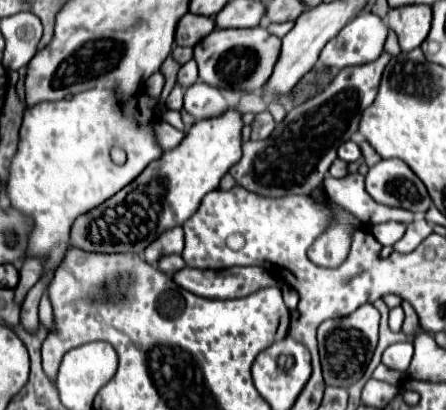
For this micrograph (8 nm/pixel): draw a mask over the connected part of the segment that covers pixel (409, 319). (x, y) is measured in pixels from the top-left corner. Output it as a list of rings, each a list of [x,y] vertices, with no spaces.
[[[401,303],[401,307],[403,307],[403,311],[405,311],[405,321],[403,321],[403,333],[417,333],[417,329],[419,329],[419,317],[417,317],[417,313],[415,313],[415,309],[409,305],[409,303]]]

